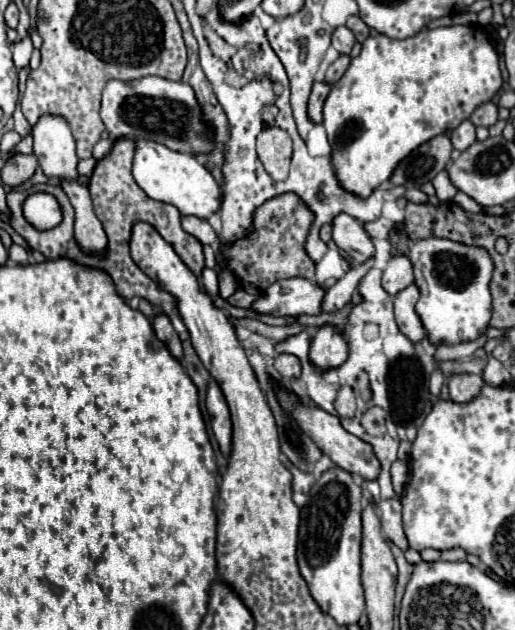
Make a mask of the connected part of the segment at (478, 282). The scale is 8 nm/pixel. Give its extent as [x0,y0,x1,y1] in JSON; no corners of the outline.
[409,237,493,343]

